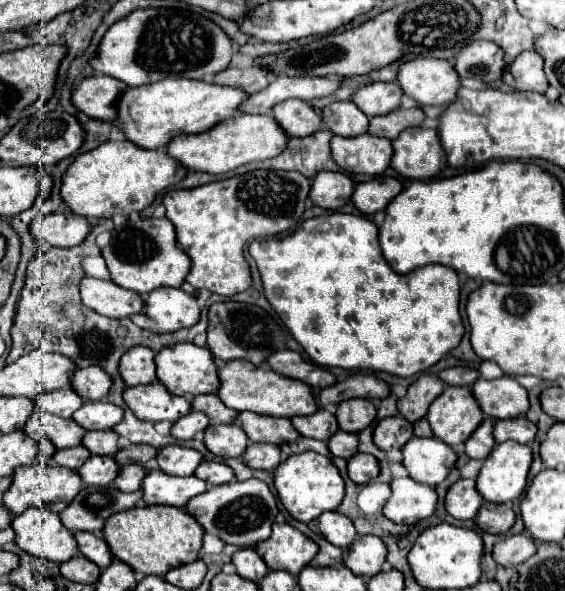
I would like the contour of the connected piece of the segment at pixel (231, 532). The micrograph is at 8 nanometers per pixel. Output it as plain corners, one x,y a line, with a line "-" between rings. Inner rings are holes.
246,479
220,487
210,487
202,495
190,499
186,511
198,519
206,533
220,537
224,543
238,547
256,547
260,541
268,539
274,519
278,515
278,503
264,481

